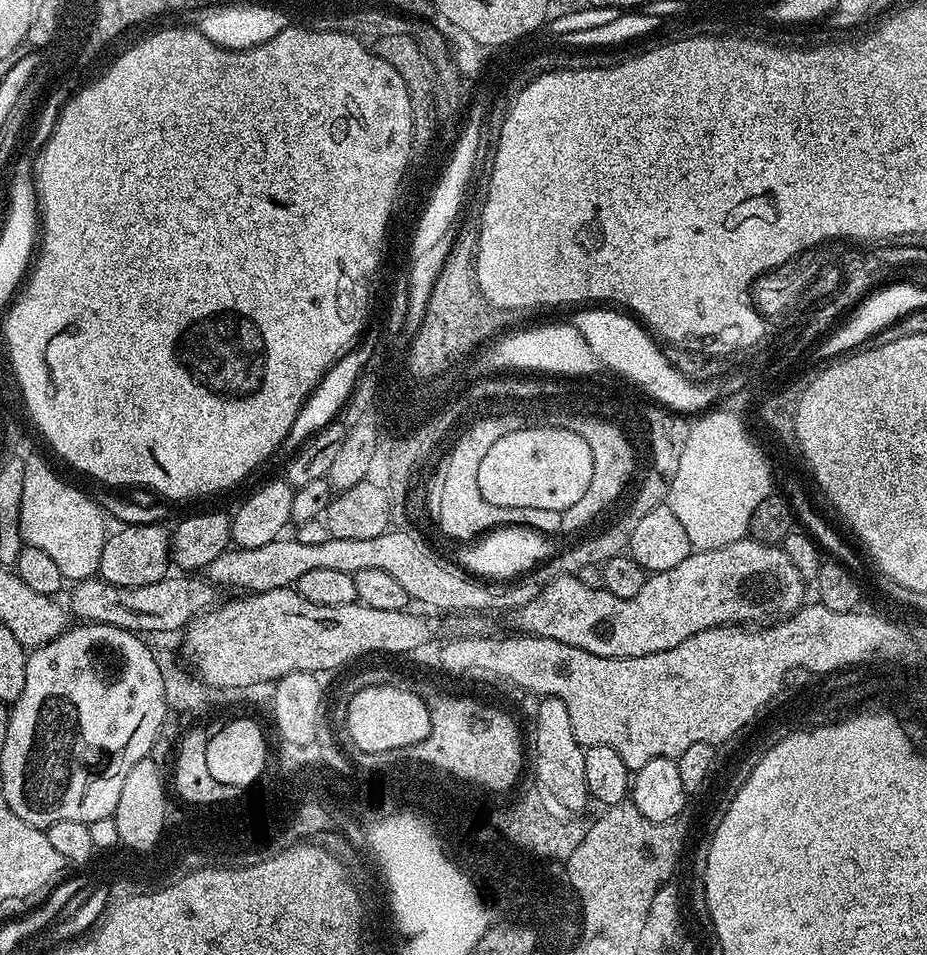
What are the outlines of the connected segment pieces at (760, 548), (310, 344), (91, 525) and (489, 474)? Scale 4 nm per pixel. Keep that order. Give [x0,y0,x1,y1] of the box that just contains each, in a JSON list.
[[514,538,805,658],[3,26,410,500],[20,464,106,581],[478,427,594,512]]

